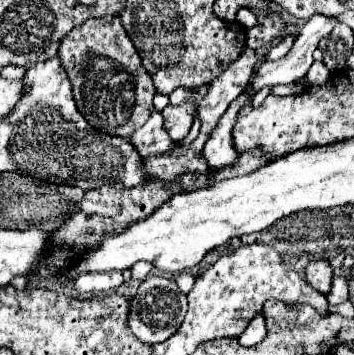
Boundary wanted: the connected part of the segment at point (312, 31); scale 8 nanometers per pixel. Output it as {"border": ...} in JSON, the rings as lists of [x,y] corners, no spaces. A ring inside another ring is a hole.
{"border":[[[326,16],[310,18],[302,26],[300,36],[294,40],[294,46],[290,48],[290,52],[284,58],[276,60],[276,62],[264,62],[256,70],[256,78],[252,82],[252,94],[264,86],[294,84],[296,80],[304,78],[308,68],[314,62],[312,52],[318,48],[320,38],[330,34],[334,24],[336,24],[334,18],[326,18]]]}

